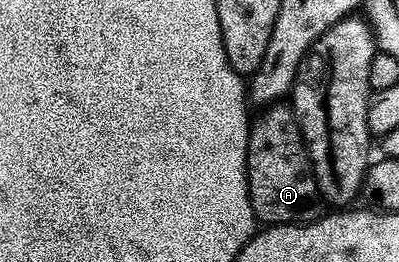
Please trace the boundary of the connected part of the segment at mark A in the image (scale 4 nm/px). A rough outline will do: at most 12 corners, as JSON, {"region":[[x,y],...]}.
{"region":[[274,103],[249,130],[254,214],[312,223],[323,198],[297,117]]}

